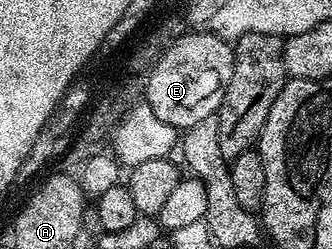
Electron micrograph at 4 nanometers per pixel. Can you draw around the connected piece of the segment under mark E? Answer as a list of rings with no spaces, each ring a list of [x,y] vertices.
[[[191,30],[179,37],[170,47],[167,47],[149,68],[146,79],[146,95],[144,102],[152,107],[157,117],[177,129],[187,129],[204,117],[215,114],[224,101],[224,93],[228,89],[228,81],[232,81],[232,65],[234,64],[234,48],[225,39],[207,31]]]

